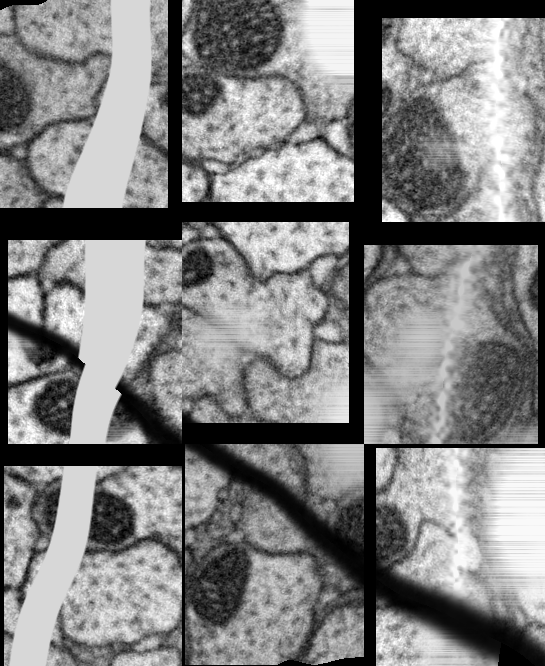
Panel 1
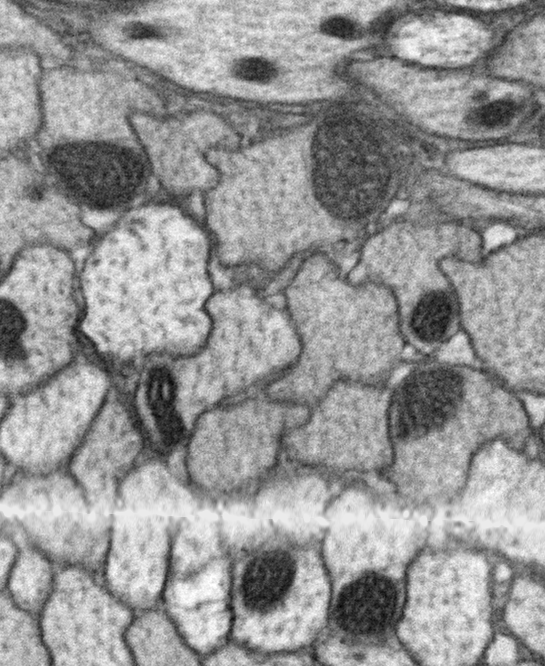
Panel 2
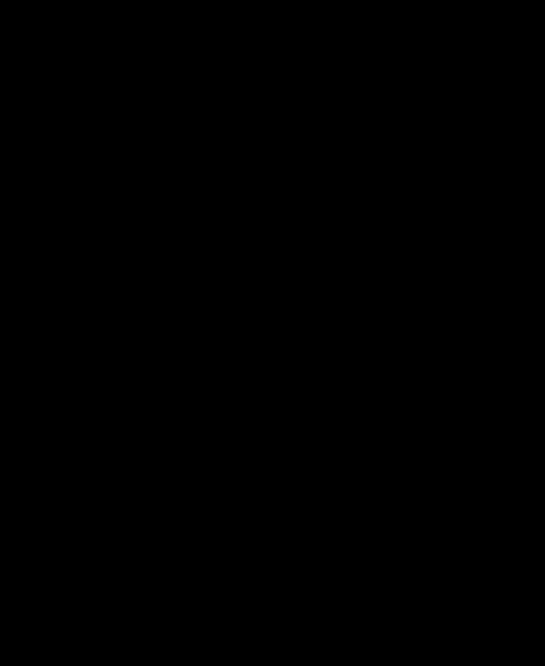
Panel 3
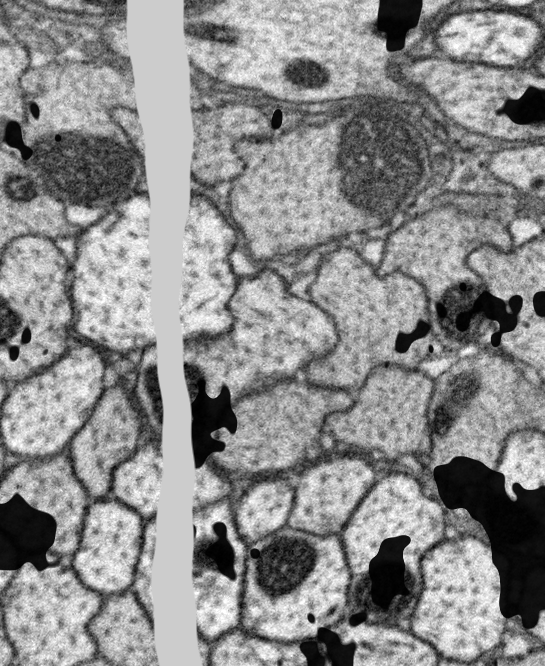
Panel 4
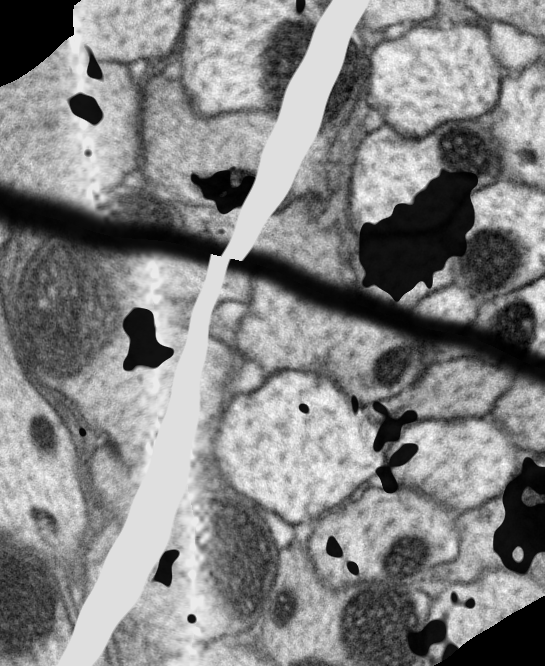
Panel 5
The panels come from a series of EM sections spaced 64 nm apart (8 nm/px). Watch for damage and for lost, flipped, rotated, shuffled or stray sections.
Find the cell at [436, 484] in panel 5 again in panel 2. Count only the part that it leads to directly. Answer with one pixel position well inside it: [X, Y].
[44, 433]

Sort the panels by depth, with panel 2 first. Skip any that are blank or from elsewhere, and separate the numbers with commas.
2, 4, 1, 5

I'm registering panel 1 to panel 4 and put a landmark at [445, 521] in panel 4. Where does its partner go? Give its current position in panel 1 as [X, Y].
[193, 527]

